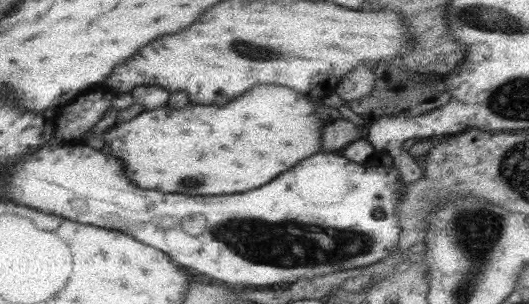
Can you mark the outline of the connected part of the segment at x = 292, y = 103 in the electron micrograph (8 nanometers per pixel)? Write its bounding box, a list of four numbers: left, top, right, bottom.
[104,85,324,195]

